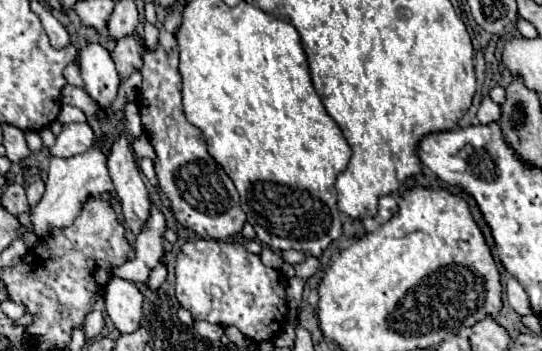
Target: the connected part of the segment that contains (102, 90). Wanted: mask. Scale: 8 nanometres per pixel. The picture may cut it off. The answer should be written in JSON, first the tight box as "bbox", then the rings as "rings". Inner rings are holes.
{"bbox":[78,42,120,108],"rings":[[[92,42],[80,50],[78,60],[84,78],[84,90],[98,104],[98,108],[110,108],[116,100],[116,92],[120,86],[120,78],[110,52],[100,44]]]}

